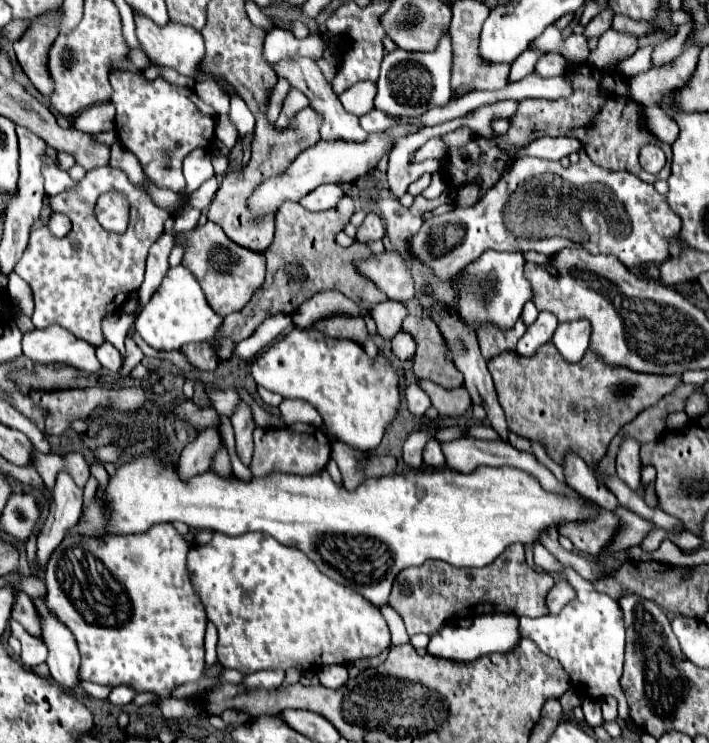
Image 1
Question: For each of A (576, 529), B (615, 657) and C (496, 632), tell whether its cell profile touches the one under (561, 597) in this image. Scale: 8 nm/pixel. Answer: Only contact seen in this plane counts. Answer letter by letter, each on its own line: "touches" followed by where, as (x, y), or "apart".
A: apart
B: touches (569, 601)
C: apart

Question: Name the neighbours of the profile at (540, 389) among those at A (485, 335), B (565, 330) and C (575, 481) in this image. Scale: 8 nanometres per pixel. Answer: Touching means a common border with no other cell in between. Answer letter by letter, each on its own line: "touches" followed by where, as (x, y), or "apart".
A: touches (499, 353)
B: touches (563, 357)
C: touches (580, 459)

